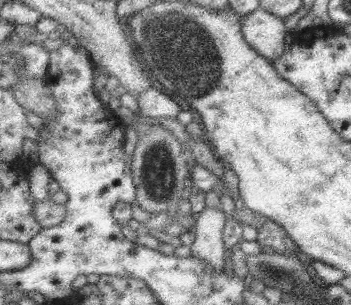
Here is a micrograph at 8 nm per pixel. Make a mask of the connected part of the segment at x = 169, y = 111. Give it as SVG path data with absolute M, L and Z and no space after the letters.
M150 87L142 92L140 98L136 100L140 108L139 114L143 117L177 117L184 108L184 103L171 95L160 92L158 88Z

